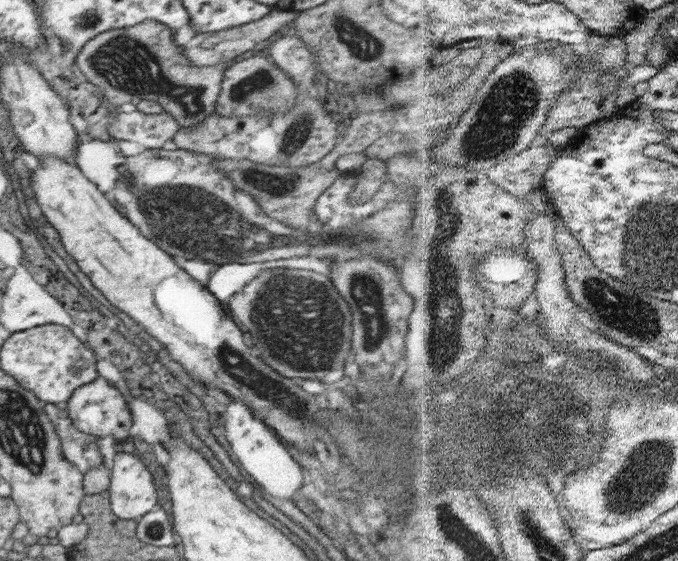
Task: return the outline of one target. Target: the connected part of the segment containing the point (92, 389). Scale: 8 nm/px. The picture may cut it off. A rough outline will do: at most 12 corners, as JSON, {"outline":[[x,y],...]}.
{"outline":[[104,377],[76,388],[64,408],[73,426],[124,442],[133,416]]}

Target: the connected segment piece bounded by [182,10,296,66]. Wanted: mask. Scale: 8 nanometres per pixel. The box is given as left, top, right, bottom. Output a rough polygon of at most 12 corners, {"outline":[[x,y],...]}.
{"outline":[[294,10],[198,33],[182,54],[194,66],[220,65],[289,28]]}

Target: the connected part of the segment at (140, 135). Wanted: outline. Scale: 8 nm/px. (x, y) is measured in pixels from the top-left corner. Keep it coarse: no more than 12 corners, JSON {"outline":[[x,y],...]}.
{"outline":[[111,112],[117,141],[160,149],[180,128],[169,113]]}

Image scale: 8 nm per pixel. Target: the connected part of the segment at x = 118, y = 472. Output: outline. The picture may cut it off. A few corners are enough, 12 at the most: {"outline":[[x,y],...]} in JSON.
{"outline":[[134,452],[114,456],[112,513],[139,519],[158,507],[154,477]]}

